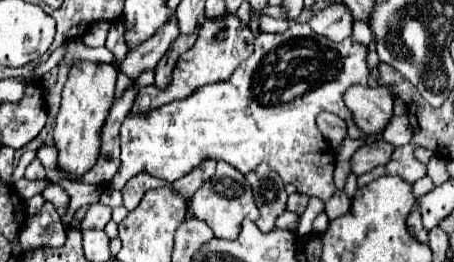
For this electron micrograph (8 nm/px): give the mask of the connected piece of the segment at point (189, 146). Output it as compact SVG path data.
M293 22L281 34L261 34L255 40L255 52L251 58L247 58L227 82L207 84L189 98L165 104L153 110L149 116L125 118L121 124L121 168L111 180L111 188L121 190L125 182L139 172L149 172L157 178L173 182L189 174L193 166L199 166L199 162L215 158L235 166L243 174L255 170L261 162L267 162L267 166L271 166L285 184L297 186L297 192L329 200L335 192L335 154L319 134L315 118L323 110L333 112L339 118L351 118L351 112L343 102L343 94L355 84L369 86L367 52L369 48L353 38L331 42L329 38L315 34L309 24L301 22Z

